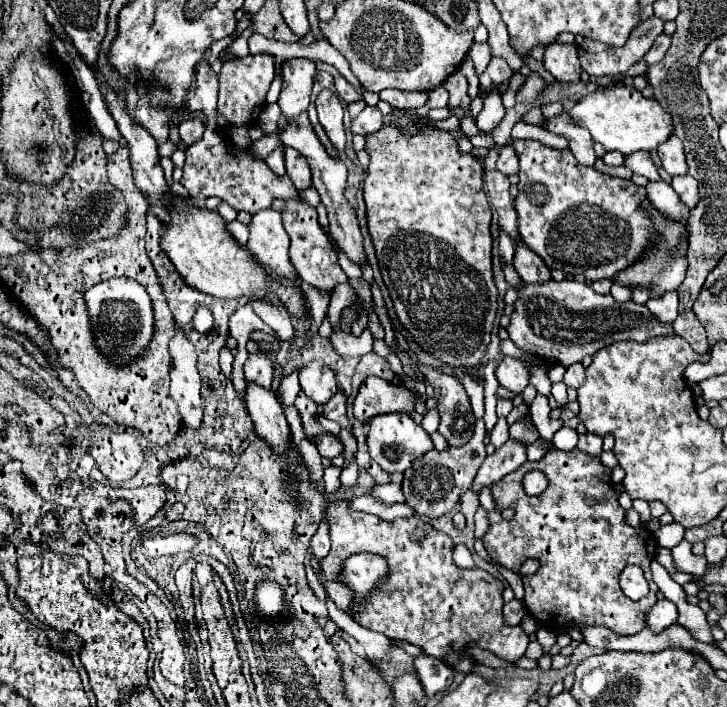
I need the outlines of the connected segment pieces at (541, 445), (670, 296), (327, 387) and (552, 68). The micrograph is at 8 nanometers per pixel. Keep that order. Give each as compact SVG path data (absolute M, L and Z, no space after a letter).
M541 439L533 445L527 447L527 460L528 461L538 461L546 453L549 447L550 441Z
M665 293L661 299L651 299L645 303L651 313L663 323L671 323L677 317L677 295L675 293Z
M319 359L299 369L299 383L307 397L319 405L323 405L325 399L331 399L331 395L337 391L337 379L333 371Z
M551 43L543 55L545 69L561 83L575 83L581 75L577 47L573 43Z

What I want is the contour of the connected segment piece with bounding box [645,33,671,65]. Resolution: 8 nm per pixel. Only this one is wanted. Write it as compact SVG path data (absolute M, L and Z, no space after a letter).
M661 33L661 35L655 39L655 43L653 43L653 47L649 49L649 53L645 55L645 63L647 63L647 65L659 63L659 59L661 59L661 57L667 53L669 45L671 45L671 35Z

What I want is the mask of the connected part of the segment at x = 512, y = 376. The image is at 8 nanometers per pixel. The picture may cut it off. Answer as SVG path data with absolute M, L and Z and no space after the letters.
M503 357L495 369L495 377L501 387L511 393L521 393L529 385L529 367L521 359Z

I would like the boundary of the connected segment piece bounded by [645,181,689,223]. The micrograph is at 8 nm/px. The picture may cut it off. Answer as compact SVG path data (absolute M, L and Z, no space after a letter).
M649 181L649 185L645 189L647 189L647 197L651 199L651 203L661 213L665 213L671 219L687 223L689 207L681 201L681 197L673 191L673 187L669 183L665 183L665 181Z

